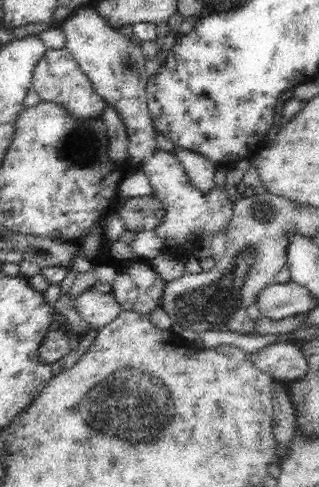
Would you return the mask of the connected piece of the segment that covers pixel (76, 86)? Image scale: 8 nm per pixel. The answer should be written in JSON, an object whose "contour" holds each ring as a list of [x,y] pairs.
{"contour":[[[67,48],[46,49],[42,58],[32,69],[32,87],[42,100],[62,104],[76,118],[97,118],[108,106],[107,102],[95,92],[91,80],[83,73],[81,66]]]}

